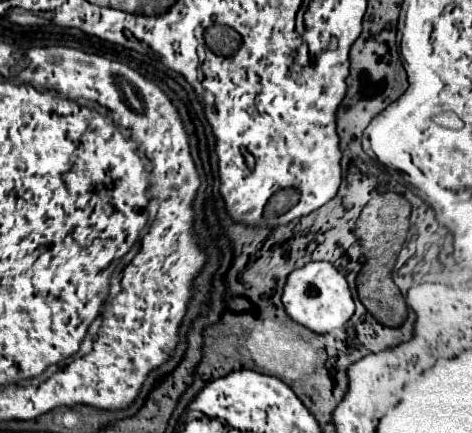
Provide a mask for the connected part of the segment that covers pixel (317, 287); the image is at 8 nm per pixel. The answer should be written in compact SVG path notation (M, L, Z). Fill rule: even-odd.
M314 261L292 271L284 287L282 303L296 323L306 325L314 333L328 333L342 327L354 315L354 299L344 275L340 275L338 269L326 261Z

